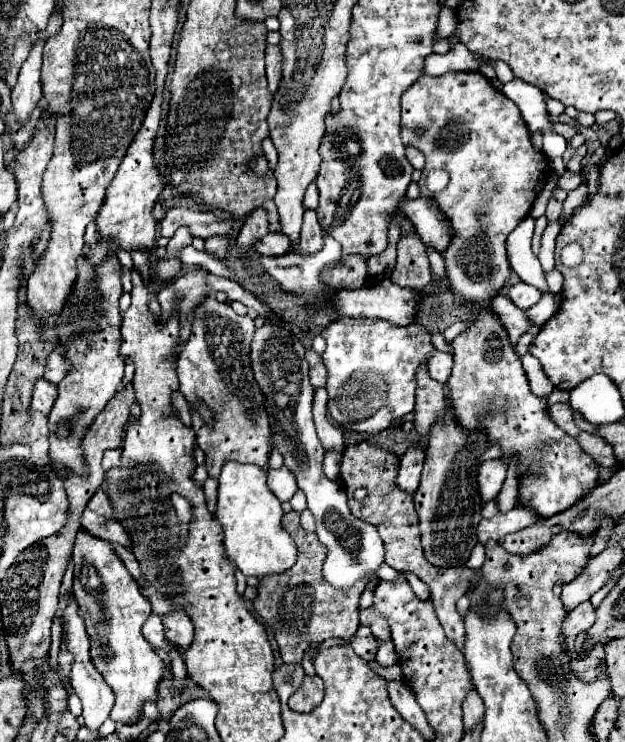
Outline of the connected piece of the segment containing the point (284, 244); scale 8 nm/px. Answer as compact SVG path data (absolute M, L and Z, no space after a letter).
M266 233L262 239L254 243L254 249L262 255L282 255L290 249L290 243L280 233Z

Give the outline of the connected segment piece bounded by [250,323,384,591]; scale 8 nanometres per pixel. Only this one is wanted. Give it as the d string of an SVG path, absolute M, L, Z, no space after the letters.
M264 323L254 331L250 345L250 367L254 379L264 391L264 405L272 429L272 445L284 457L284 465L292 471L298 487L306 493L308 509L316 517L318 541L328 549L322 565L322 575L340 591L354 587L360 579L366 583L380 579L378 567L384 563L384 543L378 529L362 519L356 519L346 503L344 489L338 481L332 481L322 471L324 447L320 445L312 419L314 385L308 377L308 361L304 357L304 345L288 331L286 325Z

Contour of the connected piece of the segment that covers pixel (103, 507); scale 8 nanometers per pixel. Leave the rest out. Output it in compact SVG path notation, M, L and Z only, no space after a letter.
M98 487L96 489L96 493L92 495L92 499L88 501L88 505L86 505L88 509L92 509L92 511L96 511L96 513L100 513L100 515L104 515L104 517L112 517L112 505L110 505L110 497L108 497L108 493L102 489L102 487Z

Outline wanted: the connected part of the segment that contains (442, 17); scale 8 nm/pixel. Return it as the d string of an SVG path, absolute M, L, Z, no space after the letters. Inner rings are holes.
M443 7L439 14L438 27L434 39L448 38L455 31L456 25L456 10L449 7Z

